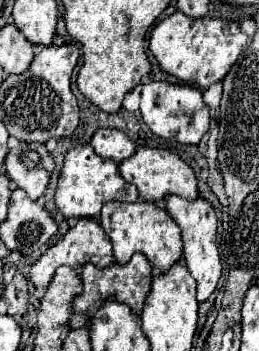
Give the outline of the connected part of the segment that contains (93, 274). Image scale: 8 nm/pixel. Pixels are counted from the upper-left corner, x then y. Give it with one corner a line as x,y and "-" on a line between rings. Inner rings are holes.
140,252
134,254
132,260
124,266
120,266
116,262
110,264
110,268
86,266
86,268
82,268
80,274
82,274
82,282
84,282
84,292
82,292
82,296
78,296
78,300
74,300
72,308
76,314
86,316
86,328
90,326
90,320
98,312
98,308
102,308
102,304
106,304
106,302
122,302
122,304
130,306
130,310
136,316
144,310
146,296
150,294
150,284
152,284
152,268
150,268
150,262

